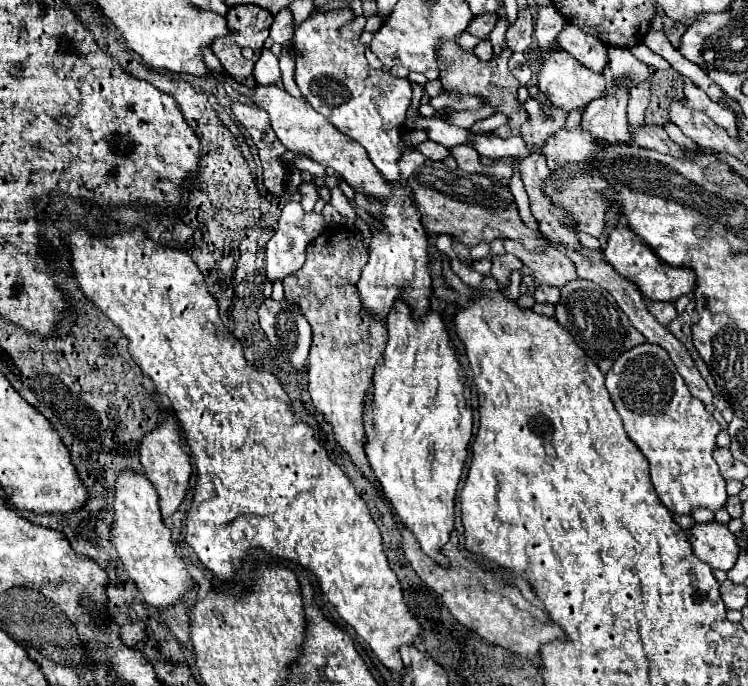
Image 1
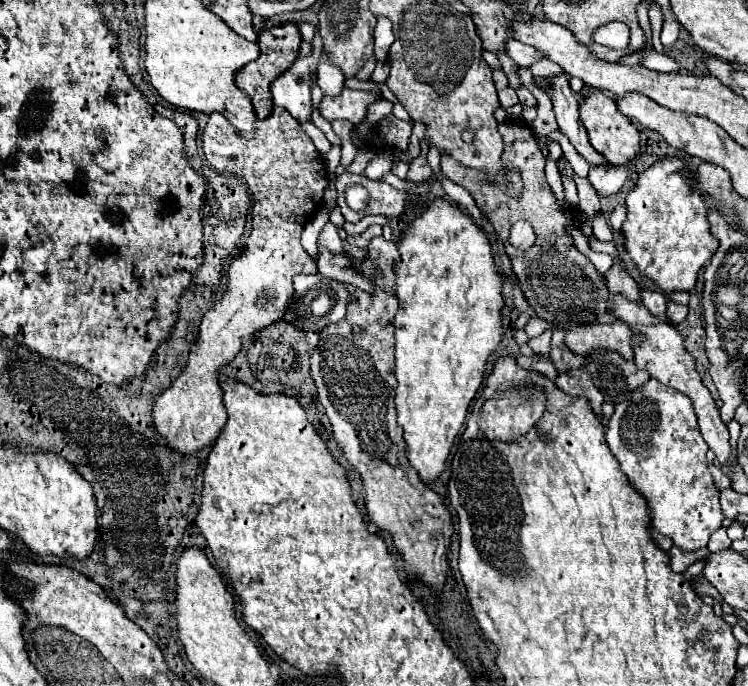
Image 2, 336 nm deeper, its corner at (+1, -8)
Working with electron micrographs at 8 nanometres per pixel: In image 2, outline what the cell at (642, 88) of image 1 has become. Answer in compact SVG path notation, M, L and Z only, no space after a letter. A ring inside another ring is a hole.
M617 205L617 207L613 209L611 217L609 217L609 225L611 225L611 229L621 231L623 221L625 221L625 205Z

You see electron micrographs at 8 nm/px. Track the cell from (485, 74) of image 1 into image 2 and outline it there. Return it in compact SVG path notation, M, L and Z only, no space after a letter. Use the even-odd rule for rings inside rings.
M505 121L499 123L499 133L505 143L503 161L515 167L519 175L523 175L523 195L519 195L519 199L511 199L503 183L487 185L487 179L483 179L483 171L471 171L471 167L459 167L459 163L455 163L451 155L441 155L441 171L457 185L463 185L477 201L477 207L493 223L495 233L503 241L505 251L513 263L513 271L519 279L521 291L527 297L529 305L535 309L537 317L557 327L593 323L597 315L605 313L607 309L607 285L605 285L605 277L597 273L597 269L583 253L579 253L579 249L573 245L573 239L565 231L567 223L575 225L579 219L571 213L571 209L567 209L567 215L561 213L561 207L545 179L543 173L545 157L537 145L537 137L531 131L531 127L525 127L519 121ZM519 219L529 221L537 235L535 243L525 251L519 251L509 243L511 225Z

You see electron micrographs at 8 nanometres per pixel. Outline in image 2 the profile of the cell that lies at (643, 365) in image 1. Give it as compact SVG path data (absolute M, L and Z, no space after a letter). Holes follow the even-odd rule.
M649 379L643 387L631 393L627 403L615 405L615 411L605 425L605 439L629 483L647 499L651 509L651 527L657 533L671 537L673 543L685 551L697 551L707 545L713 531L723 527L725 515L719 503L719 491L713 485L705 459L709 447L701 437L691 399L683 393L673 387L665 387L657 379Z

